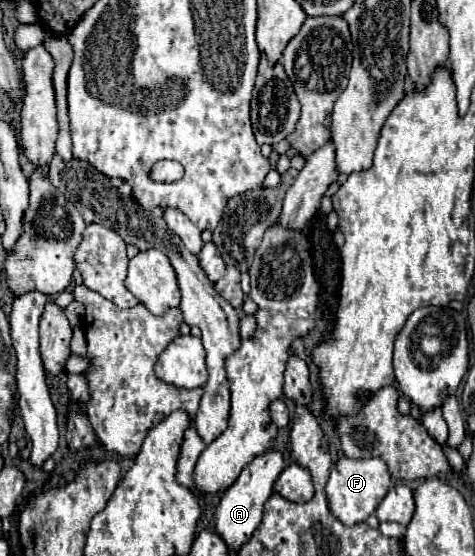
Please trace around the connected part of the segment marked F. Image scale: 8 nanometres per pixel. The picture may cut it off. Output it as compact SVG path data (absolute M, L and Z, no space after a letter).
M341 457L333 465L331 477L327 481L329 509L345 525L361 523L377 509L377 503L381 503L381 499L387 495L389 485L391 485L391 475L389 475L387 463L383 459L379 459L379 457L371 457L371 459Z

